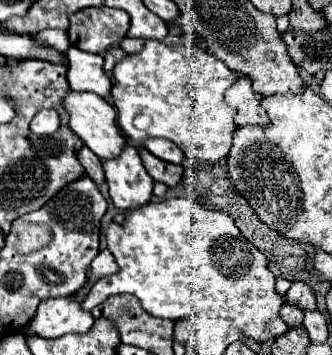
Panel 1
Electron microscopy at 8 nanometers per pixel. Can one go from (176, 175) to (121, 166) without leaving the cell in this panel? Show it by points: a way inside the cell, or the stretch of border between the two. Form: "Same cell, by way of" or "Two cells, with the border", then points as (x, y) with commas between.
Two cells, with the border (139, 150), (140, 159), (148, 175), (155, 182)

